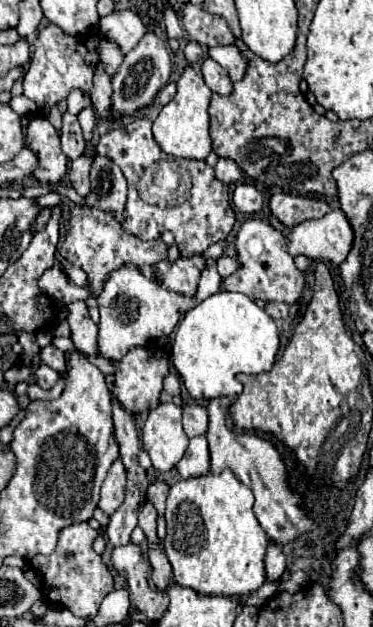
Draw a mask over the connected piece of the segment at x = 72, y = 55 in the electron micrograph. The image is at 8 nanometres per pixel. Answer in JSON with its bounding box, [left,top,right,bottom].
[23,25,123,113]

